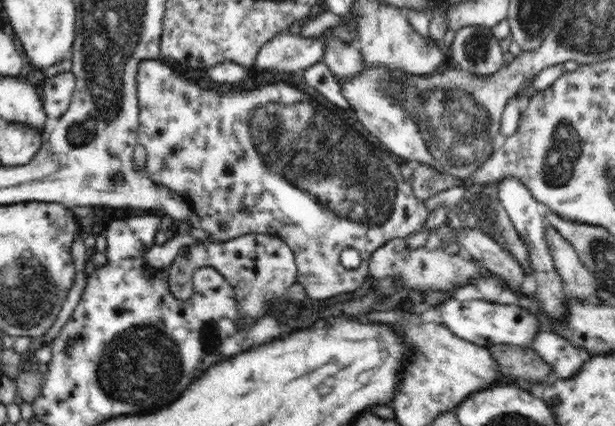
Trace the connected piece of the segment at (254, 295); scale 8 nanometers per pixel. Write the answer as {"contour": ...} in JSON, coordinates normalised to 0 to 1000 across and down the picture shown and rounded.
{"contour":[[[407,547],[389,554],[387,559],[369,566],[330,566],[319,563],[315,573],[306,580],[306,596],[294,596],[285,601],[283,615],[270,634],[273,636],[273,664],[278,678],[278,690],[296,707],[311,704],[317,695],[317,678],[314,671],[314,648],[325,629],[348,629],[361,643],[369,662],[380,676],[382,700],[389,711],[390,746],[389,761],[393,768],[407,768],[416,761],[421,746],[434,737],[434,725],[457,697],[463,697],[463,683],[483,662],[485,629],[481,620],[481,603],[475,580],[455,556],[444,556],[433,547]]]}

